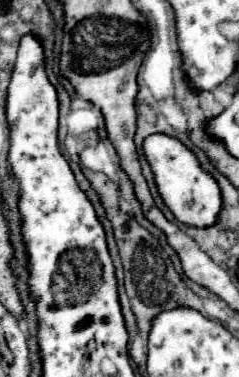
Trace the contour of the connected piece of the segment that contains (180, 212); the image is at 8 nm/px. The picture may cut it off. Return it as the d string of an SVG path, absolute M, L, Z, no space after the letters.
M153 134L143 140L143 154L155 174L157 192L161 194L163 202L173 212L177 221L205 228L205 224L213 224L213 220L217 220L217 212L221 210L221 190L217 182L201 170L191 150L187 150L173 136Z

